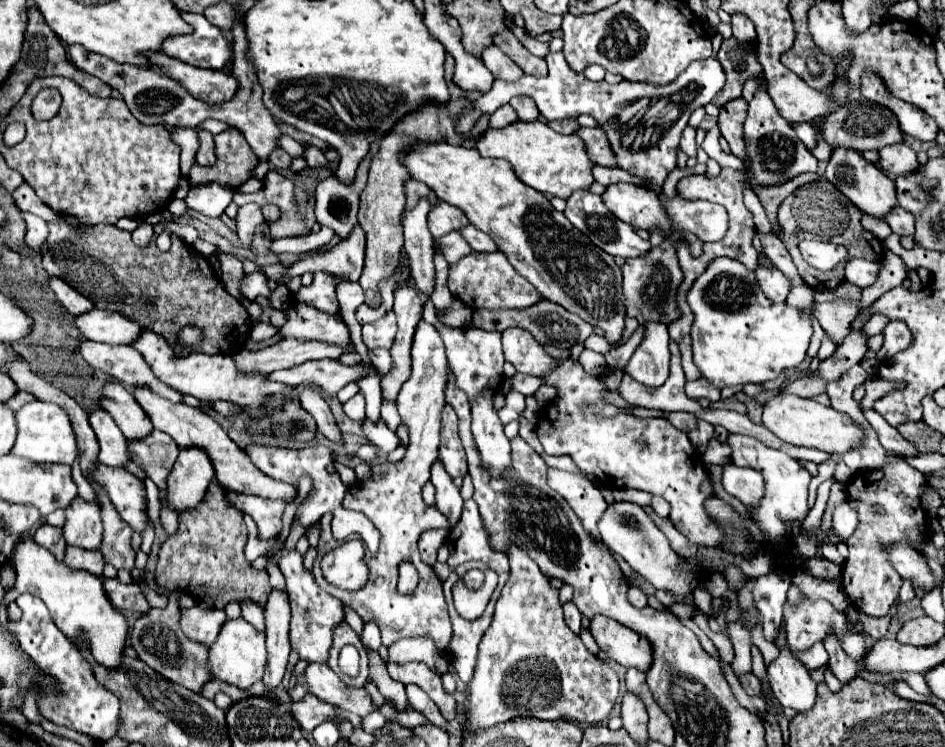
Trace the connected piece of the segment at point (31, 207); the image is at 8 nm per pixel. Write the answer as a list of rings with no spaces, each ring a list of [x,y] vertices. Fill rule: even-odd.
[[[24,182],[22,186],[18,186],[14,192],[12,192],[14,200],[16,200],[16,206],[24,212],[30,212],[30,214],[36,214],[44,220],[66,220],[64,216],[56,216],[56,212],[50,212],[50,208],[36,196],[36,192]]]

